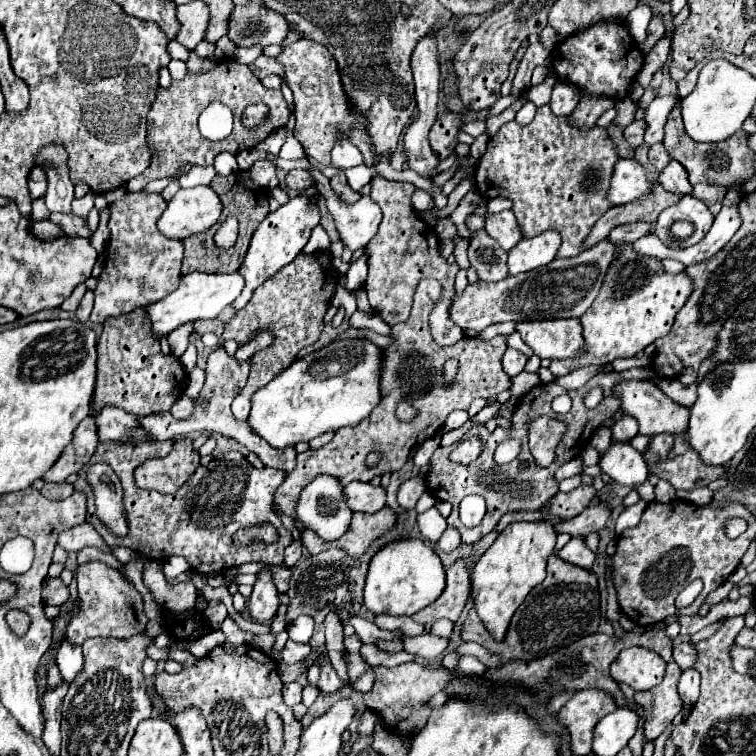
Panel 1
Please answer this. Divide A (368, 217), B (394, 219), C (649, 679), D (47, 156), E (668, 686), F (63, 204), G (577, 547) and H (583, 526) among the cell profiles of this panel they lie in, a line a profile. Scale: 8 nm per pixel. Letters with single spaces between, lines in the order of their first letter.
A
B
C
D F
E
G
H

